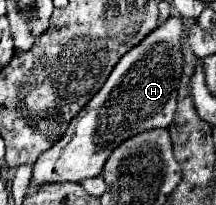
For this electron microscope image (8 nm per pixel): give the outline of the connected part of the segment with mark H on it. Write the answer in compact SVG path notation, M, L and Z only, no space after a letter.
M170 17L160 23L150 35L146 35L142 43L122 55L104 87L70 121L64 137L54 147L50 147L50 151L44 151L44 155L38 157L30 181L32 187L54 181L80 183L82 179L96 177L100 175L104 161L108 159L112 149L124 139L154 127L168 127L172 123L184 65L182 33L182 19Z

